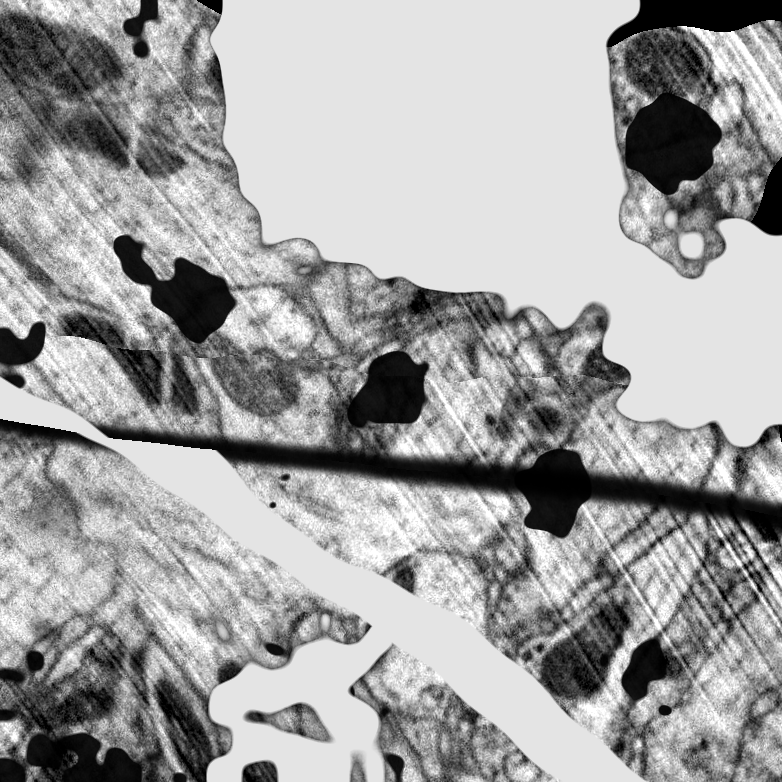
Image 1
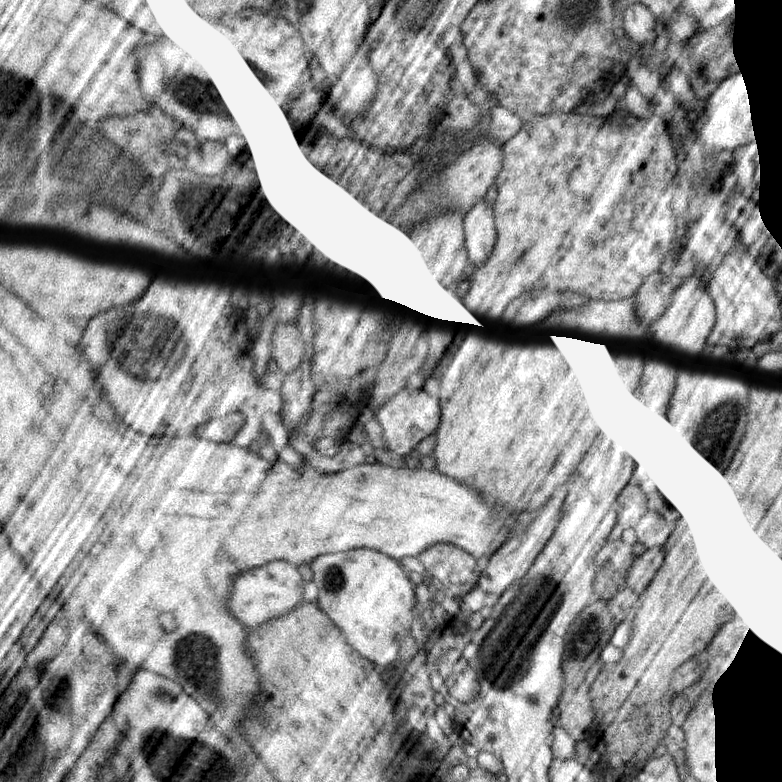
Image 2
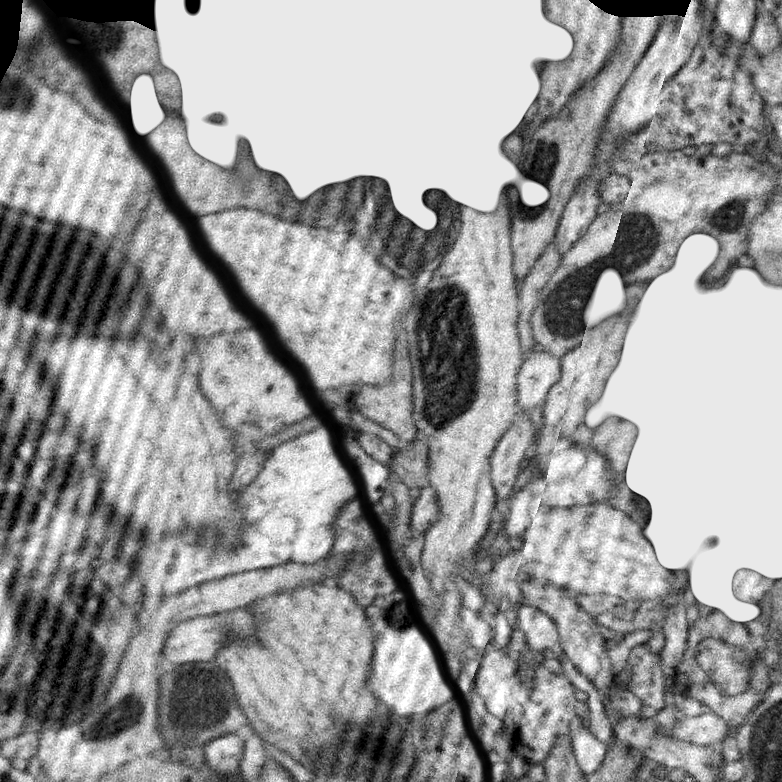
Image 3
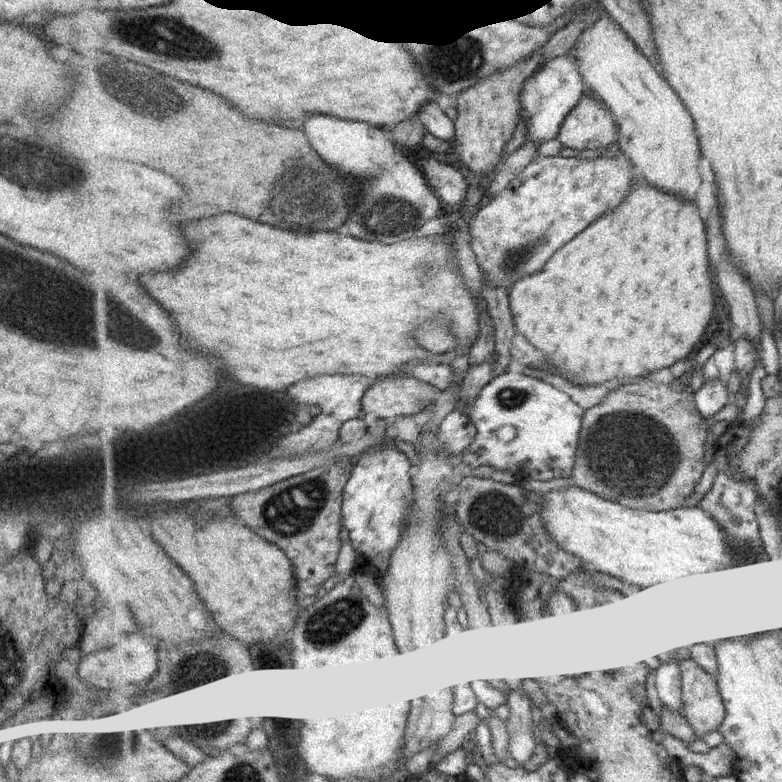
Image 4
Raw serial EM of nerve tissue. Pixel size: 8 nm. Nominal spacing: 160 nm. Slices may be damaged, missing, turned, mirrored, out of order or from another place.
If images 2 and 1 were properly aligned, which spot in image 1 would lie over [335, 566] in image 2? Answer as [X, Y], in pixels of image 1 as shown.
[402, 575]

